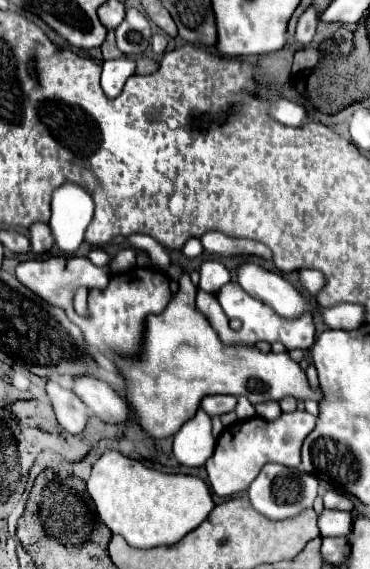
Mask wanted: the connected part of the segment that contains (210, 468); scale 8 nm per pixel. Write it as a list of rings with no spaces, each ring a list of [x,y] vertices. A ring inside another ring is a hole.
[[[307,411],[281,413],[281,417],[275,421],[253,417],[247,421],[239,421],[237,425],[235,423],[229,425],[219,435],[213,457],[205,463],[211,489],[221,497],[229,497],[233,493],[245,491],[255,479],[255,475],[259,475],[261,467],[267,463],[297,467],[301,463],[301,443],[313,427],[315,427],[315,417]]]

